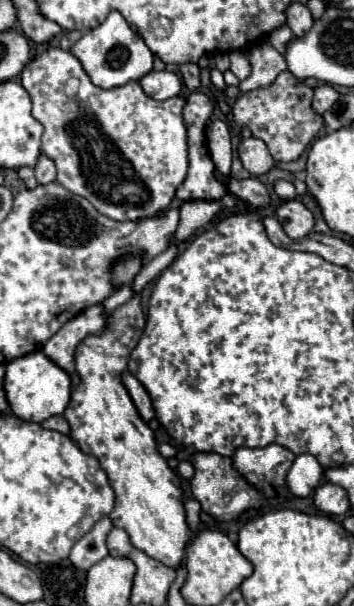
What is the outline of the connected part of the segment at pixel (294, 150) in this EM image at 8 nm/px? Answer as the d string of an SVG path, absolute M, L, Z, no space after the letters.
M285 71L275 79L271 87L241 93L237 103L233 105L233 115L241 127L251 129L253 137L265 141L275 161L293 161L305 151L305 147L323 127L323 117L311 111L311 97L313 89L303 85L301 79L291 75L289 71Z

